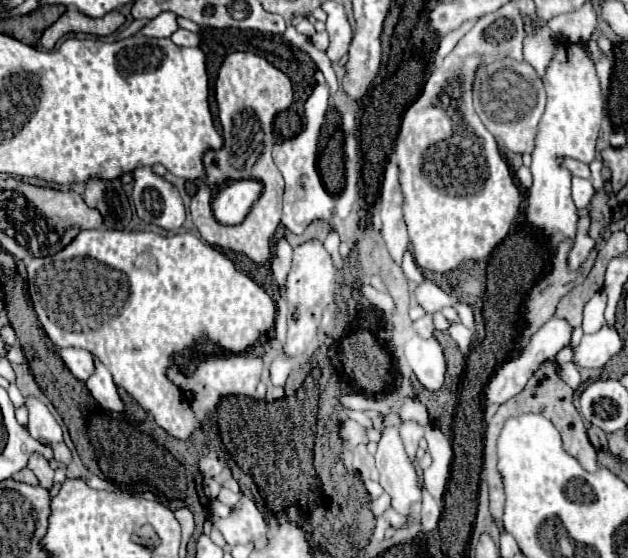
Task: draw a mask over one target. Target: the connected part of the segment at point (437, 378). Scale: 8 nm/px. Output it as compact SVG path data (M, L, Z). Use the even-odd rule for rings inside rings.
M413 337L405 343L405 357L419 383L429 391L439 391L445 377L445 357L441 345L431 339Z

